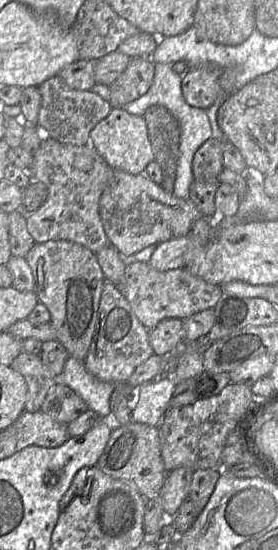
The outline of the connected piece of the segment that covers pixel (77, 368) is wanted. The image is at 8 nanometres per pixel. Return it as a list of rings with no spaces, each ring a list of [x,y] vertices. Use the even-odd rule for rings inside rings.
[[[69,356],[65,362],[63,371],[55,377],[57,383],[63,383],[73,389],[87,404],[90,410],[95,411],[100,418],[110,415],[110,396],[117,384],[103,382],[87,371],[84,360]]]

